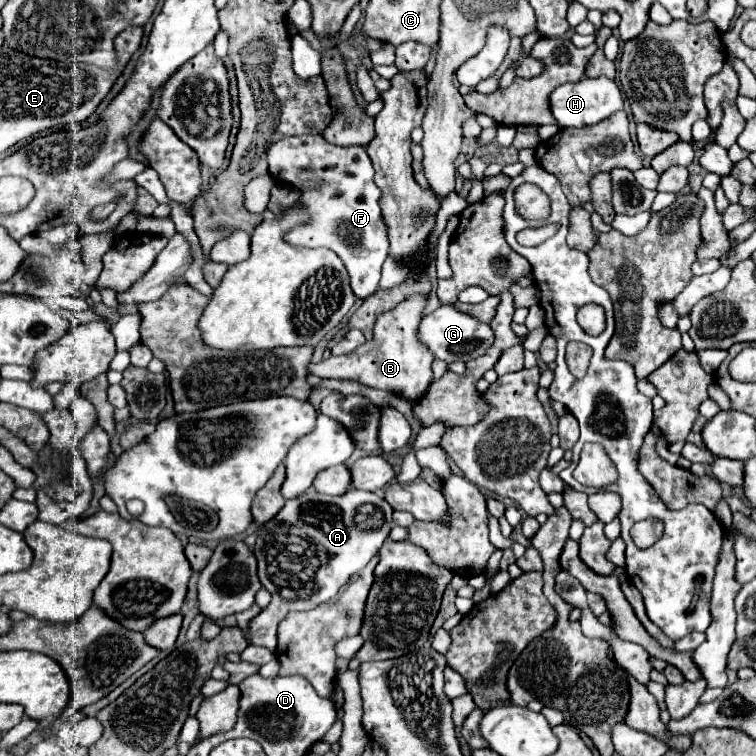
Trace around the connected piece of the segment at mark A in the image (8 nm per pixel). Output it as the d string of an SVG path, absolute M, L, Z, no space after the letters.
M307 489L301 497L289 499L285 507L257 531L257 543L253 551L259 563L259 579L263 587L273 595L273 599L269 607L249 623L251 643L275 651L279 621L285 617L285 613L309 611L335 597L337 591L349 581L349 577L363 569L379 551L393 527L391 515L393 509L383 497L359 489L349 489L349 493L343 495L321 495L315 489Z

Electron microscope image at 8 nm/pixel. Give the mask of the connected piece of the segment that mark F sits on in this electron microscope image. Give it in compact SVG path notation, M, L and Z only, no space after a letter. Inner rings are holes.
M322 134L291 136L273 143L267 149L267 163L269 163L269 175L275 179L277 185L291 185L301 189L297 199L297 209L303 209L307 213L307 221L301 225L295 225L285 233L285 241L297 247L305 249L317 249L327 247L333 253L341 257L341 261L347 267L351 289L359 299L367 299L379 289L381 279L381 265L387 259L387 227L381 217L381 191L373 183L373 167L369 161L369 155L365 153L365 147L351 145L351 147L337 147L327 143ZM303 181L317 181L317 189L303 189Z

